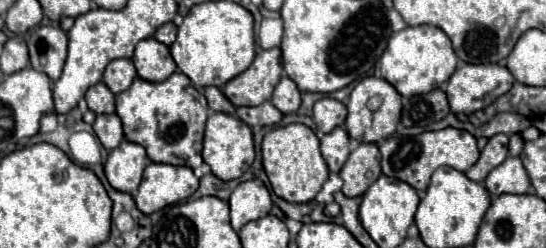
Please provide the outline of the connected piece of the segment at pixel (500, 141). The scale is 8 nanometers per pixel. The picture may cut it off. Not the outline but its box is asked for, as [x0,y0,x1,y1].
[466,134,508,182]

